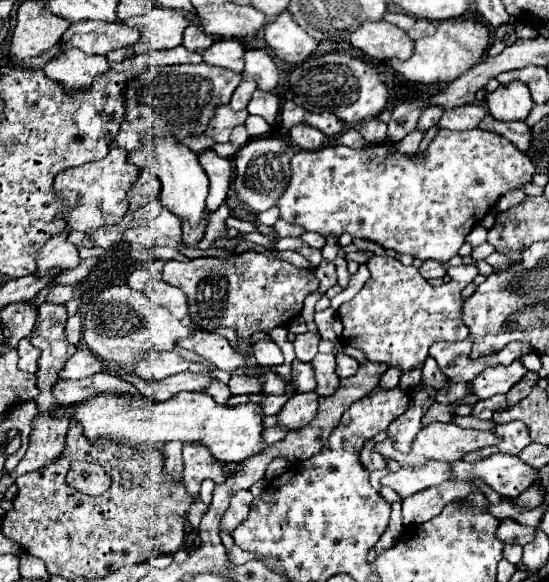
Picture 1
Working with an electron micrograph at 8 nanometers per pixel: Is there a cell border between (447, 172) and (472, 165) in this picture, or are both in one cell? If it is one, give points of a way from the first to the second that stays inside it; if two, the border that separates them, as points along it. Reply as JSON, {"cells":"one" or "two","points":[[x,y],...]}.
{"cells":"one","points":[[460,164]]}

